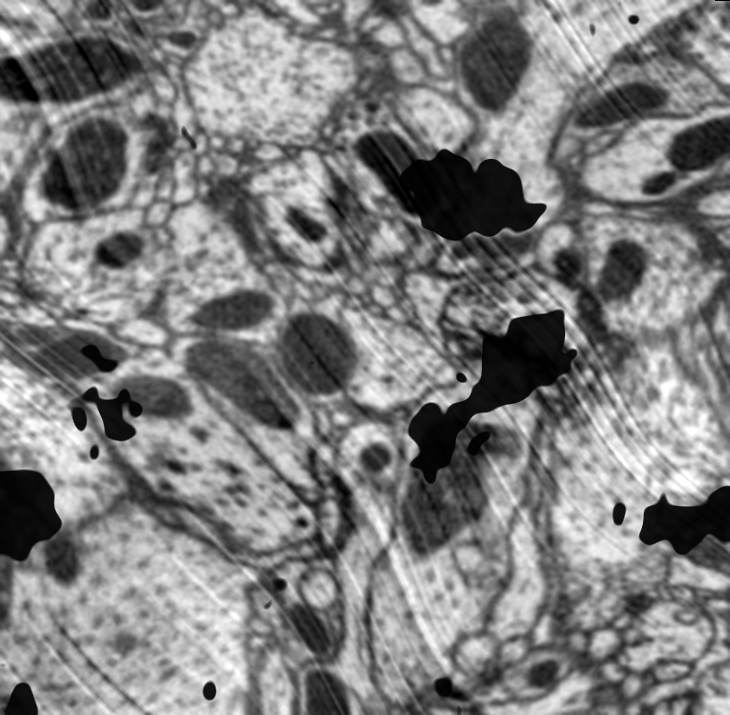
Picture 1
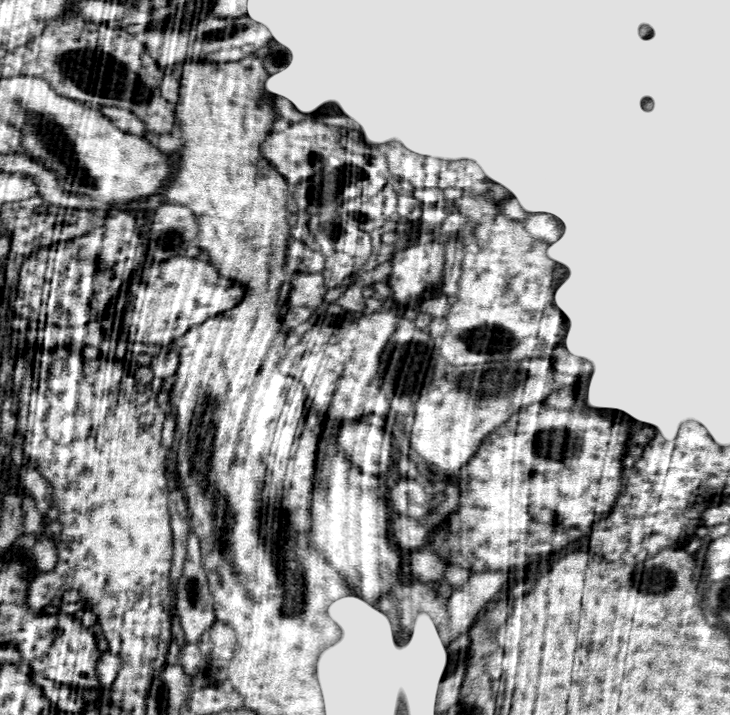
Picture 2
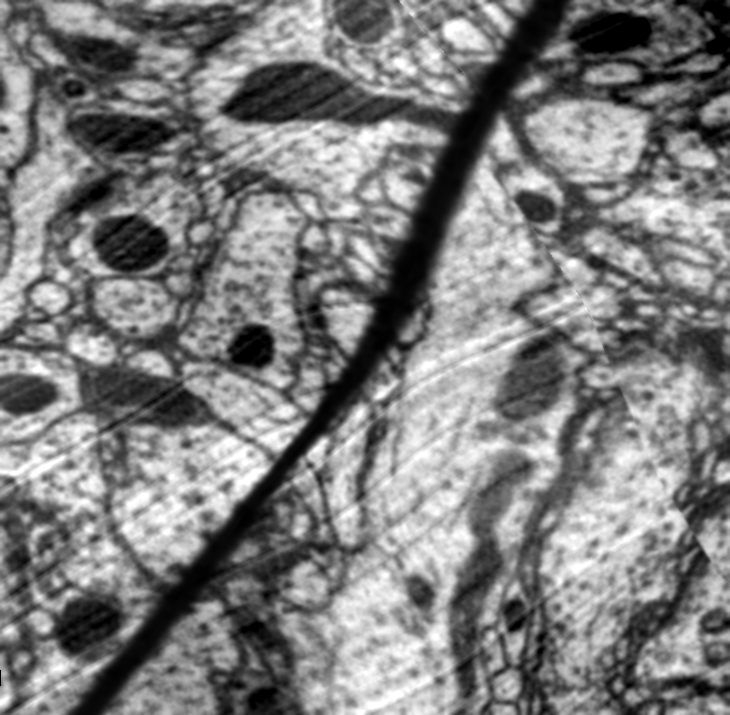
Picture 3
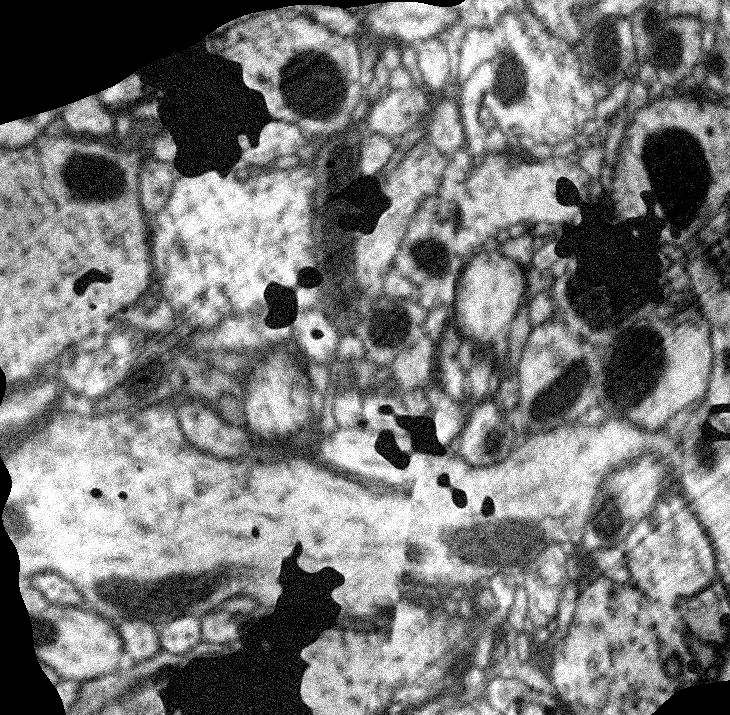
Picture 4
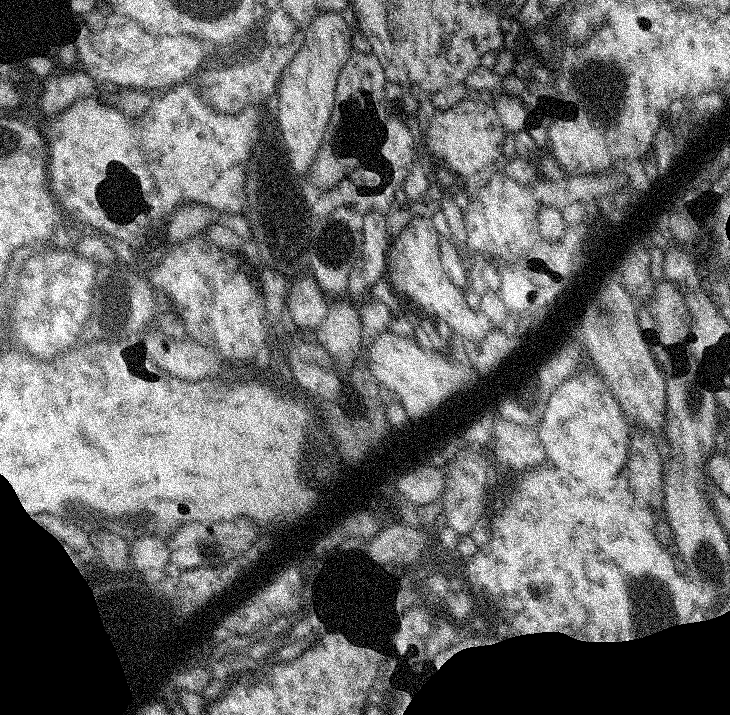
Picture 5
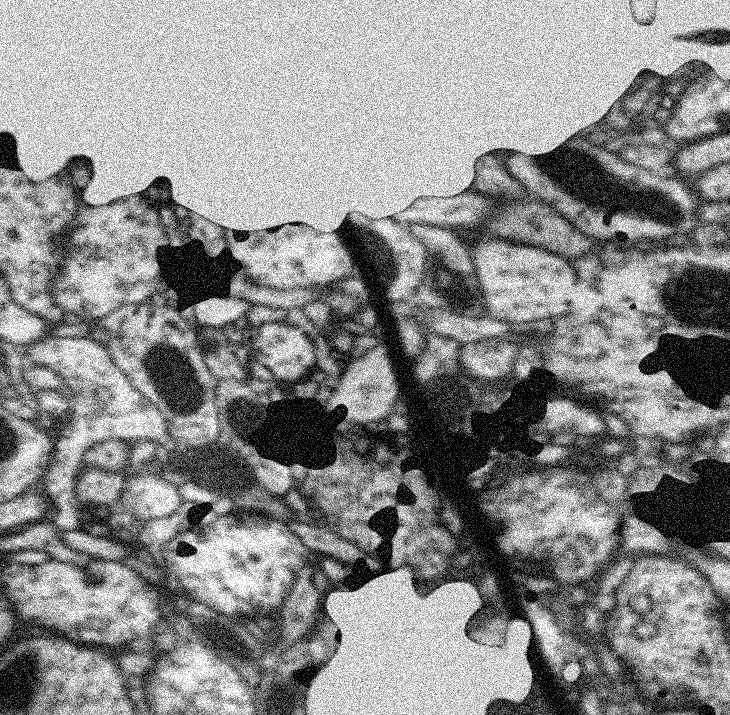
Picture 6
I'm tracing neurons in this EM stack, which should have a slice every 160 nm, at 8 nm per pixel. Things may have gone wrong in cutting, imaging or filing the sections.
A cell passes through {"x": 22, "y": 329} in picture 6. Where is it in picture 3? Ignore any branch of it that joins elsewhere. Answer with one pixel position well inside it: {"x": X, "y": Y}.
{"x": 52, "y": 298}

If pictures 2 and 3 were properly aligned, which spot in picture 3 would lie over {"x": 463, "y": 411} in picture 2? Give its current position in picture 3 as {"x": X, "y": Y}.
{"x": 275, "y": 433}

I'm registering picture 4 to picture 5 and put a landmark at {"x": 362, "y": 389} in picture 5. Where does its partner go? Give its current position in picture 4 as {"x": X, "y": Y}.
{"x": 390, "y": 473}

